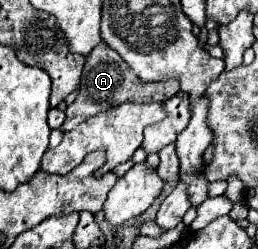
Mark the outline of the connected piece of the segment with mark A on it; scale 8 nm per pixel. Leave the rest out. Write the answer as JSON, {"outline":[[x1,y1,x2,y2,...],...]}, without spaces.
{"outline":[[99,44,89,56,87,56,87,62,85,62,85,68,83,68,83,76,81,76,81,86,79,86,79,94,75,98,73,104,67,106,65,114,65,122,63,126,59,128,61,132,67,132,67,130,73,130,77,124,85,122,87,118,103,112,103,110,109,110,111,106,119,106,127,100,131,102,151,102,151,98,157,98,157,84,145,84,139,80,139,76,135,76,135,72,127,66,127,62,123,62,123,58,107,48,107,44]]}

